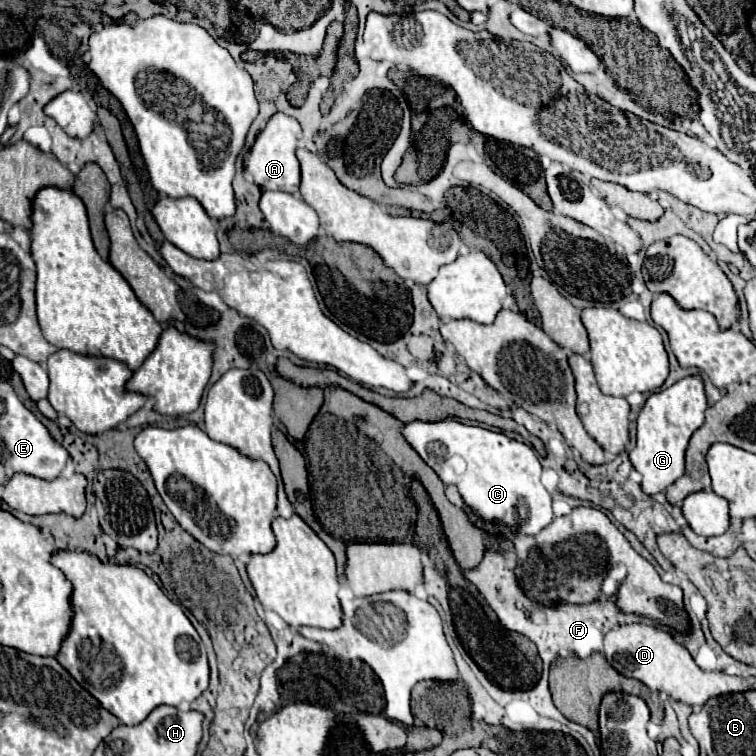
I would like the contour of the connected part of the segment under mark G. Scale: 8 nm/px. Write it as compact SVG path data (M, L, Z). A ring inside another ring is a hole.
M689 376L679 380L667 390L655 392L647 398L637 418L637 444L631 450L631 464L643 476L641 488L645 494L655 496L665 492L677 478L685 474L685 448L691 434L703 424L703 412L707 408L703 380Z

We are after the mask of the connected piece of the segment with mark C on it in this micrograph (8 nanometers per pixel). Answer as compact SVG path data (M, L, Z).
M443 420L443 422L411 422L403 428L405 440L411 448L437 472L437 476L445 484L455 484L463 502L483 520L483 522L499 522L511 528L513 532L531 536L543 530L553 522L551 496L541 484L541 464L531 446L525 442L507 438L503 432L491 432L479 426L465 426L459 420Z

